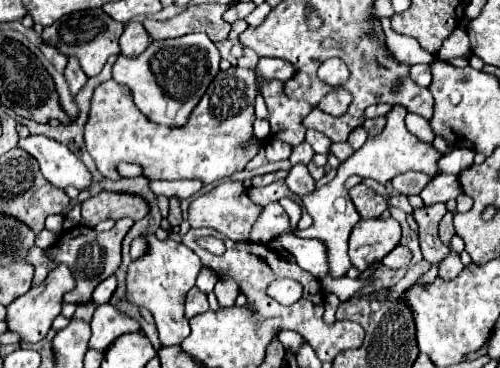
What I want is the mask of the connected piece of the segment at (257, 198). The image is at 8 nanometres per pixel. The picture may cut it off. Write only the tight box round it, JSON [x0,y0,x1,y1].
[248,180,302,206]

